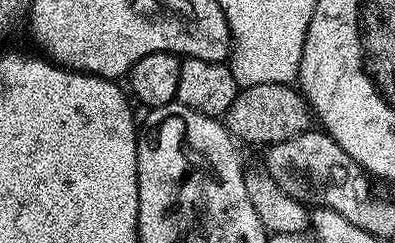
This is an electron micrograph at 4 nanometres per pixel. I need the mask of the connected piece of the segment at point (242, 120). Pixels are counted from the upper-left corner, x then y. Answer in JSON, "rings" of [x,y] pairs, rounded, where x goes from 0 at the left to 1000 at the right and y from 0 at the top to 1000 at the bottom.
{"rings":[[[734,342],[641,350],[615,358],[590,416],[590,432],[580,432],[570,477],[570,519],[585,568],[608,593],[684,597],[732,580],[732,564],[752,564],[762,547],[790,535],[792,461],[787,428],[780,424],[754,354]]]}

